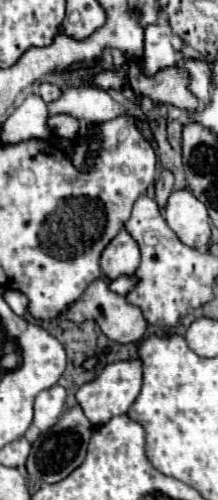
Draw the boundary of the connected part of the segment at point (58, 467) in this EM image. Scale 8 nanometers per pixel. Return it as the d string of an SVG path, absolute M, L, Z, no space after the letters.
M78 404L68 408L58 418L58 422L50 430L42 432L38 436L38 440L32 444L32 450L30 450L30 456L26 462L28 474L40 484L54 484L54 482L60 482L62 478L66 478L70 472L74 472L84 462L92 430L94 430L94 426L84 416L84 412Z

